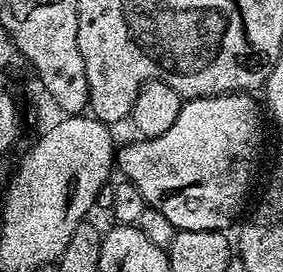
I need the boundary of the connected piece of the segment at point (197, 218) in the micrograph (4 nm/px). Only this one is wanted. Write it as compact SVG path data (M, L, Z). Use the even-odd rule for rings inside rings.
M226 92L220 96L198 96L195 100L187 100L177 114L177 122L173 122L165 134L135 138L132 144L118 149L117 168L123 171L122 179L139 187L147 207L161 210L180 232L230 229L230 224L240 219L239 207L247 196L247 183L255 176L259 147L263 144L265 116L260 105L259 108L255 105L255 98L246 92Z

